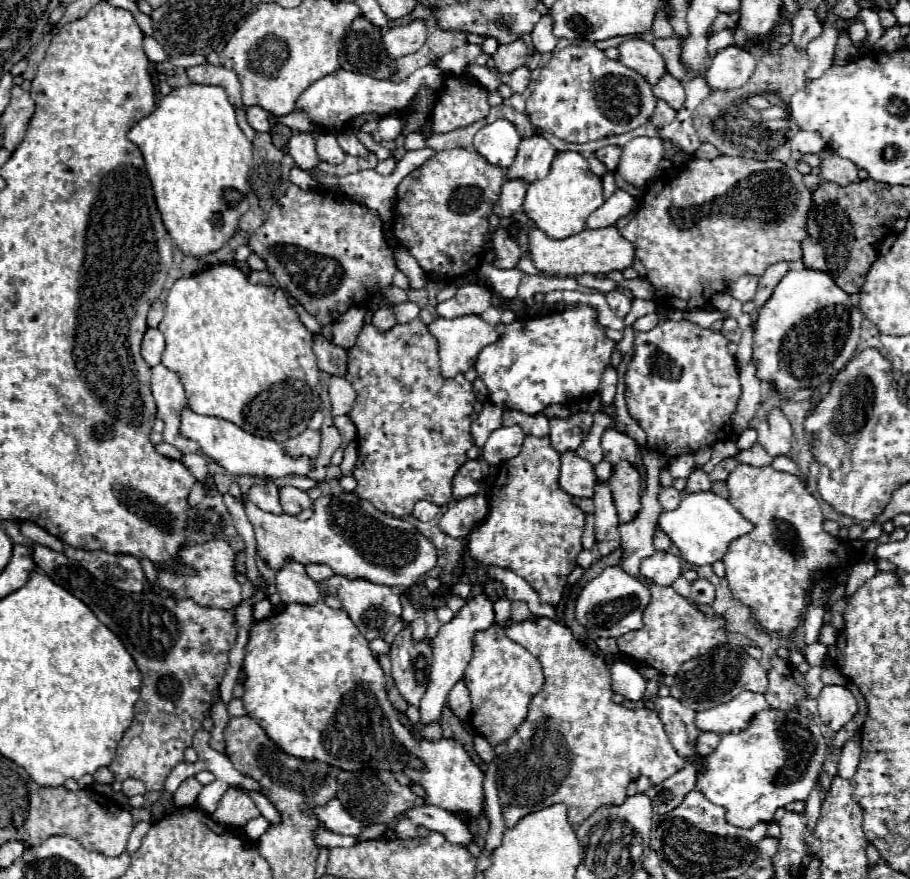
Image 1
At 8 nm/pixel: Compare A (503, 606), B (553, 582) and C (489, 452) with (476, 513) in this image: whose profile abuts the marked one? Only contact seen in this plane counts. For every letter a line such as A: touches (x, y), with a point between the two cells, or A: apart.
A: apart
B: touches (483, 519)
C: apart

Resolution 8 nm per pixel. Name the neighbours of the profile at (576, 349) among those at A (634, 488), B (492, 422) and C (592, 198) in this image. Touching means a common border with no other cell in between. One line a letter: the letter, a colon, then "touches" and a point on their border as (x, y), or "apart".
A: apart
B: touches (495, 405)
C: apart

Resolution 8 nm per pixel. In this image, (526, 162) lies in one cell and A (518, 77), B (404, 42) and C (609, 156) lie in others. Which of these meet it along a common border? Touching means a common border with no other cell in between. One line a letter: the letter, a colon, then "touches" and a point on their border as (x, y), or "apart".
A: apart
B: apart
C: apart

